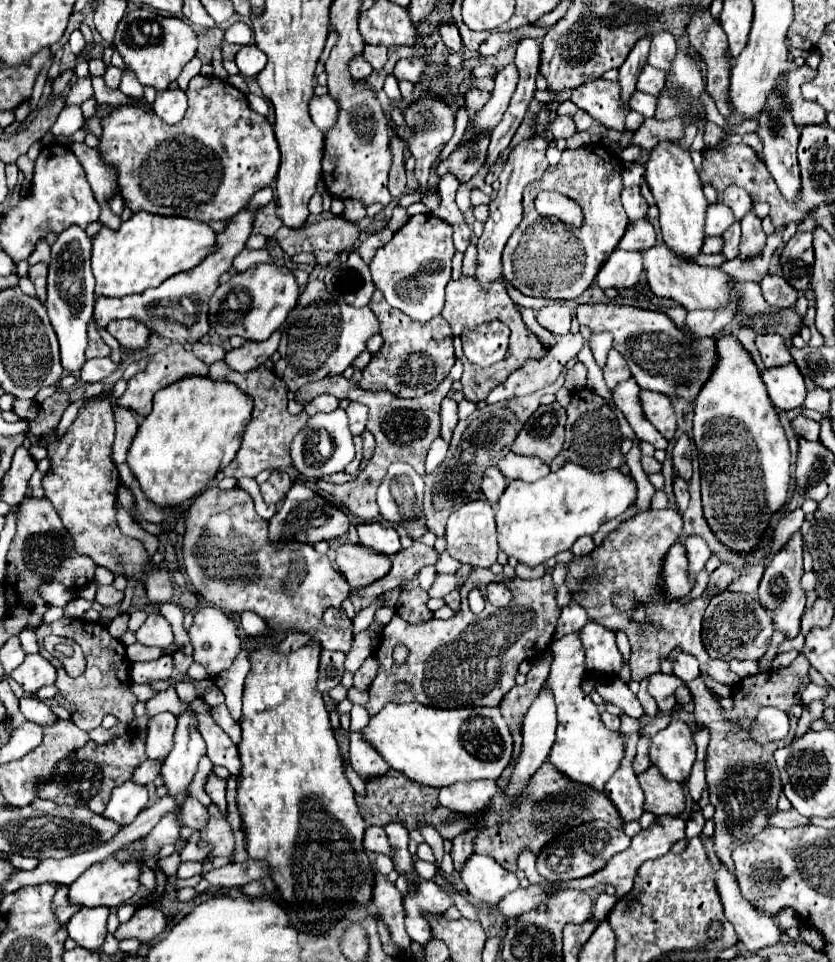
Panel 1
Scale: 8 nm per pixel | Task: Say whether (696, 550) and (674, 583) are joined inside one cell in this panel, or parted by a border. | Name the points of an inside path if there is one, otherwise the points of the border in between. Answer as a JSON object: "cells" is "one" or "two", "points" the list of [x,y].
{"cells":"two","points":[[684,543],[684,547],[687,549],[688,573],[690,574],[690,577],[692,579],[696,579]]}

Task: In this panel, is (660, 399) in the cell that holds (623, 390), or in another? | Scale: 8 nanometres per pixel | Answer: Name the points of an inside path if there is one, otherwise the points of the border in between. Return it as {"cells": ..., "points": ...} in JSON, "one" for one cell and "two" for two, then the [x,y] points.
{"cells":"two","points":[[642,389],[640,403],[645,418],[650,422],[650,425],[655,426],[669,441]]}

